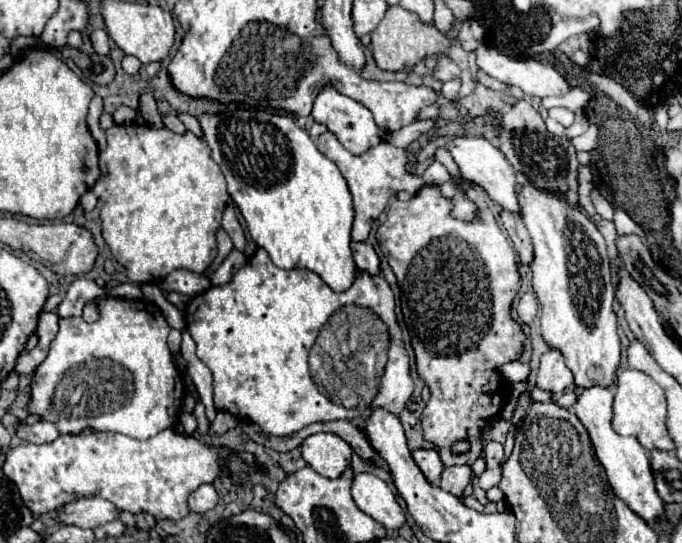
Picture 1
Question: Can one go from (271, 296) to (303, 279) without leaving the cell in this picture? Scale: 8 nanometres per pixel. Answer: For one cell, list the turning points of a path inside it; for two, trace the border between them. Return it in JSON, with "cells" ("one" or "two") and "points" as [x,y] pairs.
{"cells":"one","points":[[279,298],[301,286]]}

